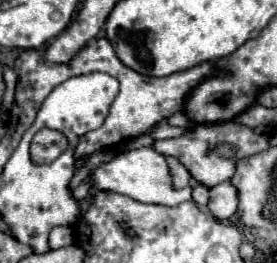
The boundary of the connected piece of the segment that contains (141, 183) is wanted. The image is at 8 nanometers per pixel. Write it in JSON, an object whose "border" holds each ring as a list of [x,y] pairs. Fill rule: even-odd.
{"border":[[[138,148],[138,150],[130,150],[130,152],[122,152],[118,156],[114,156],[108,164],[102,164],[100,168],[96,168],[92,172],[92,182],[94,182],[94,188],[118,192],[118,194],[130,196],[130,198],[134,198],[138,202],[146,202],[146,204],[176,206],[180,202],[192,200],[190,186],[186,186],[186,188],[172,186],[172,174],[166,164],[166,158],[160,152],[156,152],[154,148]]]}

